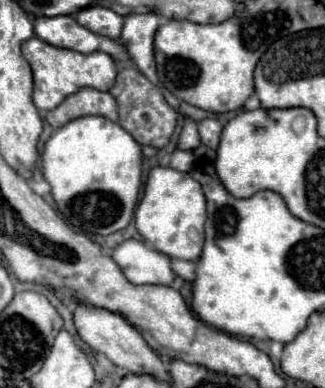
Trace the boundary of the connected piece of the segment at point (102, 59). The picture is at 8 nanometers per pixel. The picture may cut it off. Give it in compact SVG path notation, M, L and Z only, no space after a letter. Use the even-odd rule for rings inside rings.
M39 37L25 41L21 45L21 49L23 49L23 57L29 61L29 65L33 69L33 81L35 81L33 103L41 111L55 109L65 97L69 97L71 93L75 93L81 87L93 87L99 91L109 91L115 83L117 67L115 67L115 61L107 53L81 55L81 53L75 53L69 49L53 47L49 43L41 41Z

